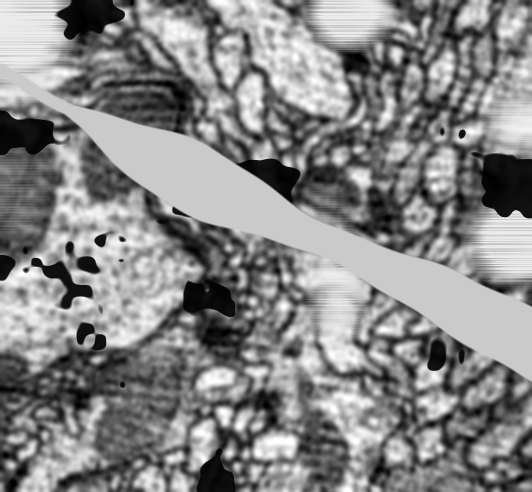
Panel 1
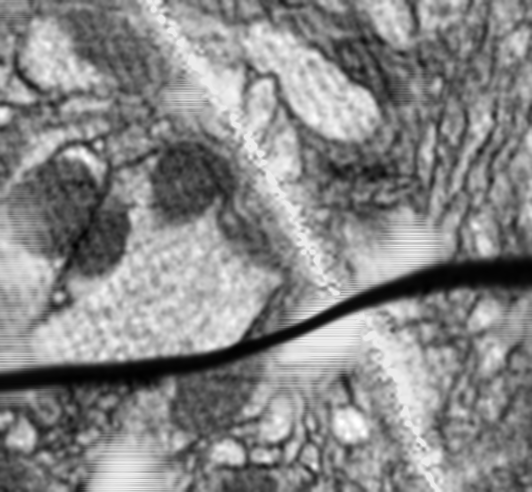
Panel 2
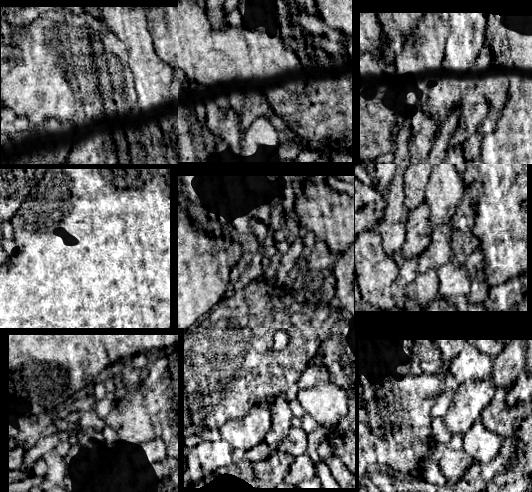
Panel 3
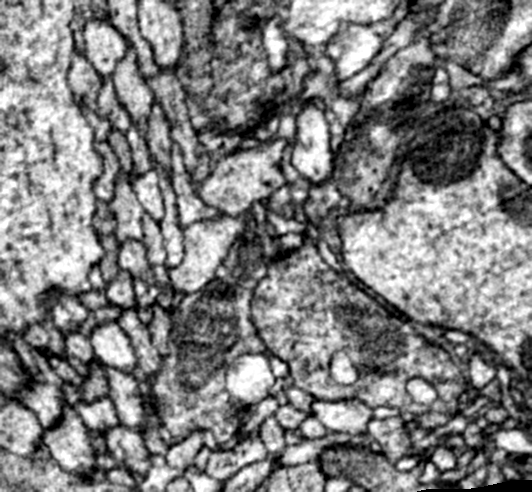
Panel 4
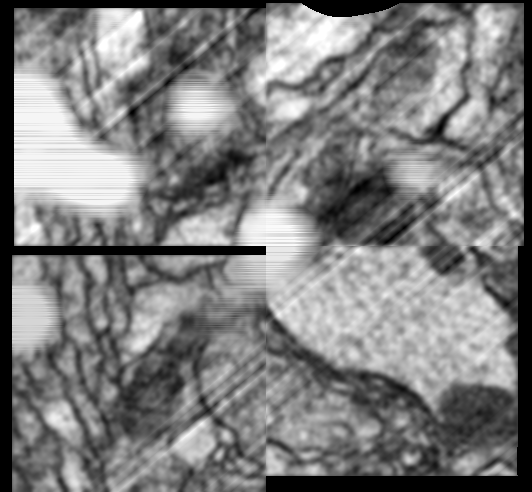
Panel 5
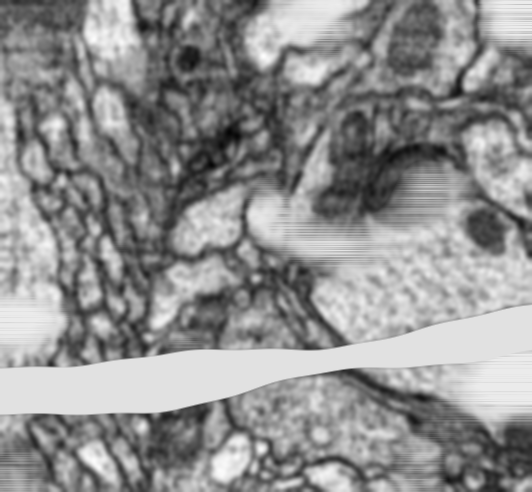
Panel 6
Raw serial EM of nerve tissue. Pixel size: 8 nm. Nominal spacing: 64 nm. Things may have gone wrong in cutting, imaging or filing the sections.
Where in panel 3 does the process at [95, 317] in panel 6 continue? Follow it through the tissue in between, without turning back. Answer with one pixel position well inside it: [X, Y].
[438, 254]

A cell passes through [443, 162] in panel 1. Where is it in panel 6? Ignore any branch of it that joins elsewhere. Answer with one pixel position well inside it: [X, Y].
[89, 295]

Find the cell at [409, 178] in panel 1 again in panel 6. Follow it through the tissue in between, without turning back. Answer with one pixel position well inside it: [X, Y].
[112, 264]

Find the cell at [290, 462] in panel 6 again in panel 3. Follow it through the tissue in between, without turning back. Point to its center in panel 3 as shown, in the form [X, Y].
[281, 415]

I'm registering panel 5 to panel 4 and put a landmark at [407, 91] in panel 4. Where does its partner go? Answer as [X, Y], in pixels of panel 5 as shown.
[333, 152]

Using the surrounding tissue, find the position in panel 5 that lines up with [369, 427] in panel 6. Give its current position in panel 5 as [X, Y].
[311, 411]

